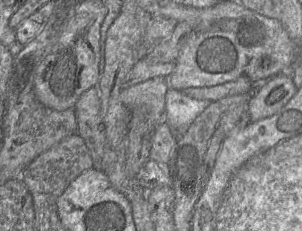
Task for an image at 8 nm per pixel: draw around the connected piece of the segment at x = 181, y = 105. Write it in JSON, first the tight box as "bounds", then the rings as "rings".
{"bounds":[166,89,214,136],"rings":[[[169,89],[166,94],[166,123],[178,136],[184,133],[204,109],[214,101],[197,100],[183,91]]]}

